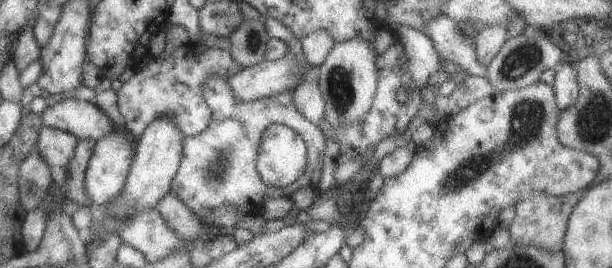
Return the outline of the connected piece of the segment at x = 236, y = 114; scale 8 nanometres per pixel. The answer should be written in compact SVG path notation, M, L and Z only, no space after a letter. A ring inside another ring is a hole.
M210 76L203 81L201 93L211 109L211 122L200 133L183 139L180 161L169 187L169 191L199 217L200 223L206 225L210 225L204 219L207 217L206 210L222 204L230 204L243 214L260 215L262 202L266 198L288 198L293 191L303 187L316 190L324 155L323 133L317 125L295 110L290 92L240 101L230 95L225 79ZM270 124L289 127L304 140L306 148L302 173L292 183L281 188L266 185L255 168L254 158L260 136Z

